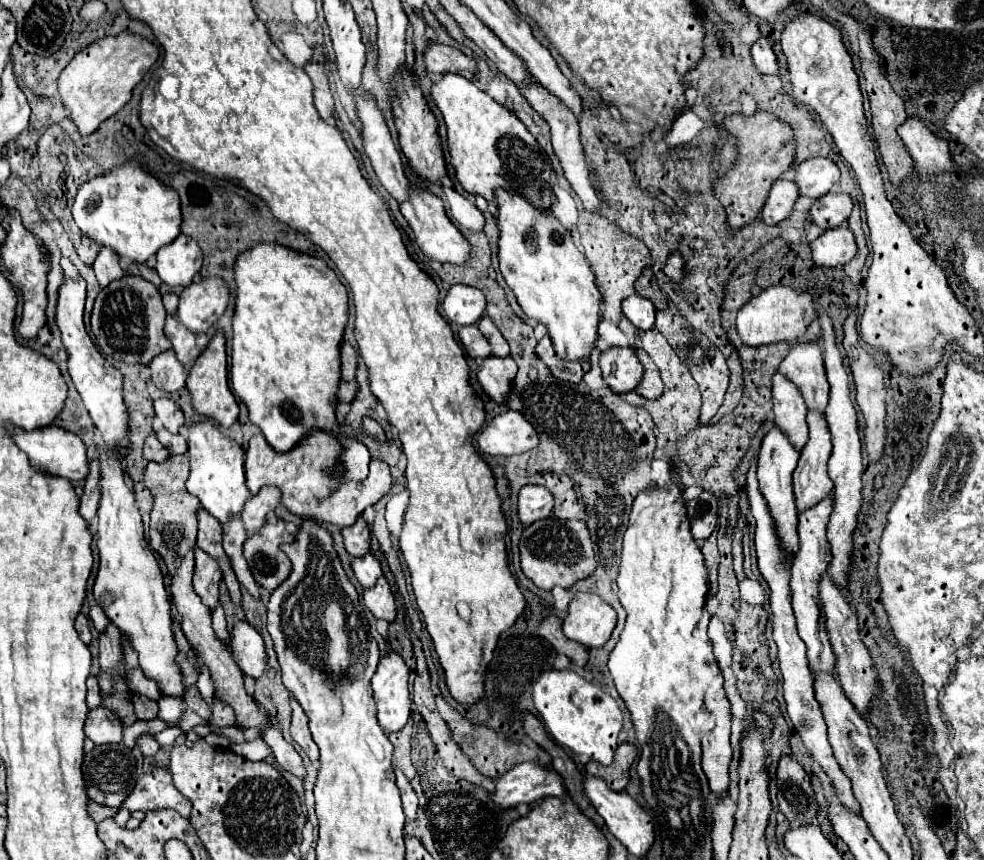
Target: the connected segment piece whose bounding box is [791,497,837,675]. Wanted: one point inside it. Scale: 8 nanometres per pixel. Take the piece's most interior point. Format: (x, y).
(808, 567)

